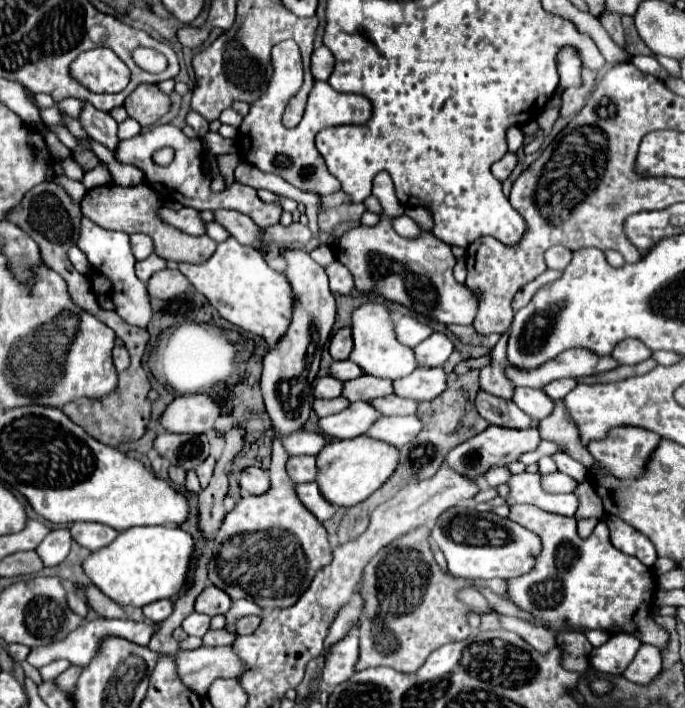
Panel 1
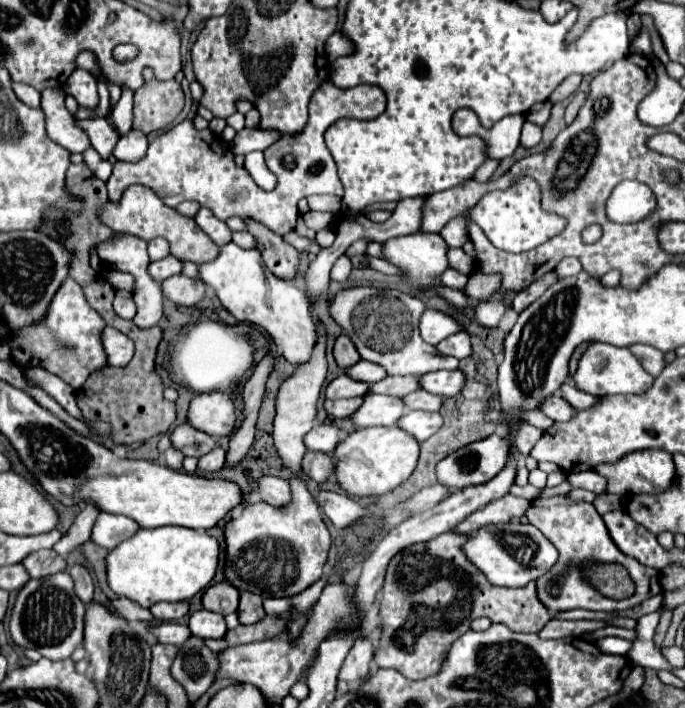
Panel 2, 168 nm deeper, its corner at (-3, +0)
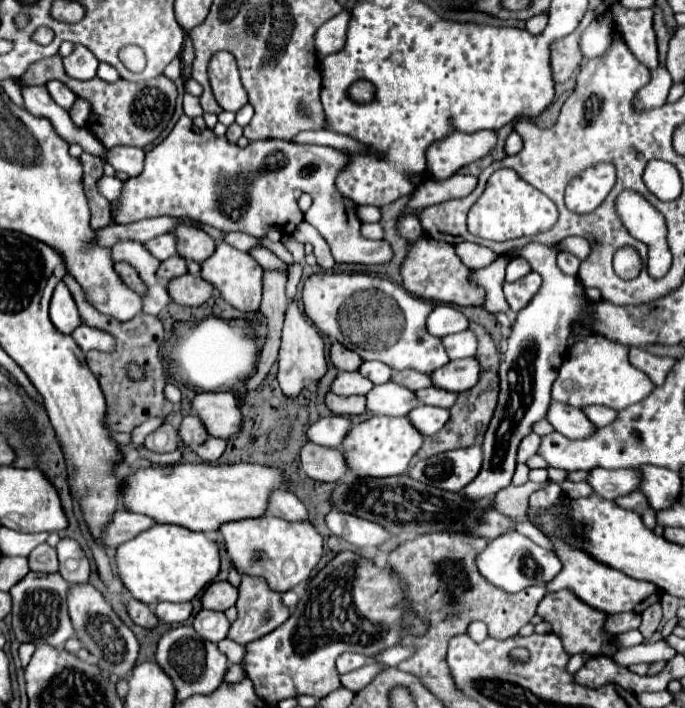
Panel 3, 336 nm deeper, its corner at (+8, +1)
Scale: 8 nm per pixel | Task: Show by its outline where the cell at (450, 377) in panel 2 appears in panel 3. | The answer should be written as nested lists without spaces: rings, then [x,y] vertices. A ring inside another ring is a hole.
[[[463,358],[463,360],[453,360],[443,368],[435,370],[431,378],[433,378],[433,386],[437,388],[451,392],[465,392],[473,388],[473,384],[477,384],[479,372],[481,366],[477,364],[475,358]]]

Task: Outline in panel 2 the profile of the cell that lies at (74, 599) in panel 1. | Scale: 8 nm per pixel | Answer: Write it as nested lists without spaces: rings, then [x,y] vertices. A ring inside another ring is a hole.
[[[74,565],[70,569],[70,575],[74,579],[74,591],[76,595],[80,597],[80,601],[84,605],[92,603],[92,593],[94,593],[94,583],[92,583],[92,577],[88,573],[88,569],[84,569],[82,565]]]

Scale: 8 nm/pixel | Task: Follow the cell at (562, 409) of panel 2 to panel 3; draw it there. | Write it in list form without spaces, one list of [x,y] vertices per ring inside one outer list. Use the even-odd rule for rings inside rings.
[[[551,402],[547,420],[557,432],[561,432],[563,436],[569,436],[571,440],[585,440],[585,436],[593,436],[595,432],[595,426],[585,416],[585,412],[577,408],[569,408],[569,404]]]

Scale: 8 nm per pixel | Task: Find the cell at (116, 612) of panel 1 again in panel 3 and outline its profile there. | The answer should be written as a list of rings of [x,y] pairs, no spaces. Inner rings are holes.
[[[131,598],[131,600],[127,602],[127,610],[129,610],[131,620],[133,620],[135,624],[147,628],[147,630],[153,630],[153,628],[157,626],[157,622],[159,622],[157,616],[151,612],[151,608],[149,608],[147,604],[141,604],[141,602],[135,600],[135,598]]]

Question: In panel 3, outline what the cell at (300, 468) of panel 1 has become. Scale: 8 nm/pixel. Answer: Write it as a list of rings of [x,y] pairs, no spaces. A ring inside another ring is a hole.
[[[313,442],[301,448],[301,466],[309,478],[319,482],[337,482],[349,470],[341,450],[321,448]]]

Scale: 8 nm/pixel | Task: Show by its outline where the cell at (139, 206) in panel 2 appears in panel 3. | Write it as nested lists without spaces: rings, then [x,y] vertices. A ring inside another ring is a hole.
[[[181,224],[173,230],[173,234],[177,236],[177,252],[185,260],[195,260],[201,264],[215,252],[215,240],[199,228]]]

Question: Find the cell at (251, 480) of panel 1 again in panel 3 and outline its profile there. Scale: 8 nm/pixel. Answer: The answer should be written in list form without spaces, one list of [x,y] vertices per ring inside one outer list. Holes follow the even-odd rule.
[[[275,490],[269,498],[269,514],[289,520],[289,522],[305,522],[307,520],[307,508],[305,504],[293,494]]]

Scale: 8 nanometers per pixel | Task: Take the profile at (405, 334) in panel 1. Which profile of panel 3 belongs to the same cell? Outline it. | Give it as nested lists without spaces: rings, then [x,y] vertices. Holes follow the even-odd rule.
[[[439,304],[427,318],[427,330],[433,336],[449,336],[455,332],[463,332],[469,328],[469,320],[463,316],[463,312],[451,304]]]

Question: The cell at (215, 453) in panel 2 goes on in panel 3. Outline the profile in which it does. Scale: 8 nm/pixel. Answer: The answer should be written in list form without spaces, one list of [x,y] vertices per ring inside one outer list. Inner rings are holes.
[[[207,438],[199,448],[197,448],[197,454],[203,462],[217,462],[221,458],[221,454],[225,452],[227,448],[227,440],[221,440],[221,438]]]

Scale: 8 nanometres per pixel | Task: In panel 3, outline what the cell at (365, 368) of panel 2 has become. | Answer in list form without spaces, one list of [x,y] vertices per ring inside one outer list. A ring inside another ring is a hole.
[[[363,362],[359,372],[363,376],[367,376],[373,384],[385,384],[393,376],[393,370],[387,364],[381,364],[381,362]]]

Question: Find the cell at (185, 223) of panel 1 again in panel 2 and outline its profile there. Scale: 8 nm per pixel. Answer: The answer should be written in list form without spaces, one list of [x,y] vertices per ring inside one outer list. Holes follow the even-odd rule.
[[[200,207],[200,211],[196,213],[194,219],[196,219],[196,225],[200,225],[200,229],[202,229],[216,245],[226,245],[226,243],[230,241],[232,231],[226,227],[224,221],[216,219],[210,209]]]

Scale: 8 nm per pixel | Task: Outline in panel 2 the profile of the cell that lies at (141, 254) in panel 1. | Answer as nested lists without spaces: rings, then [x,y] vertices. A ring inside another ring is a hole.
[[[152,239],[148,241],[148,257],[150,261],[158,261],[158,259],[164,259],[166,255],[170,255],[168,251],[168,241],[166,239]]]

